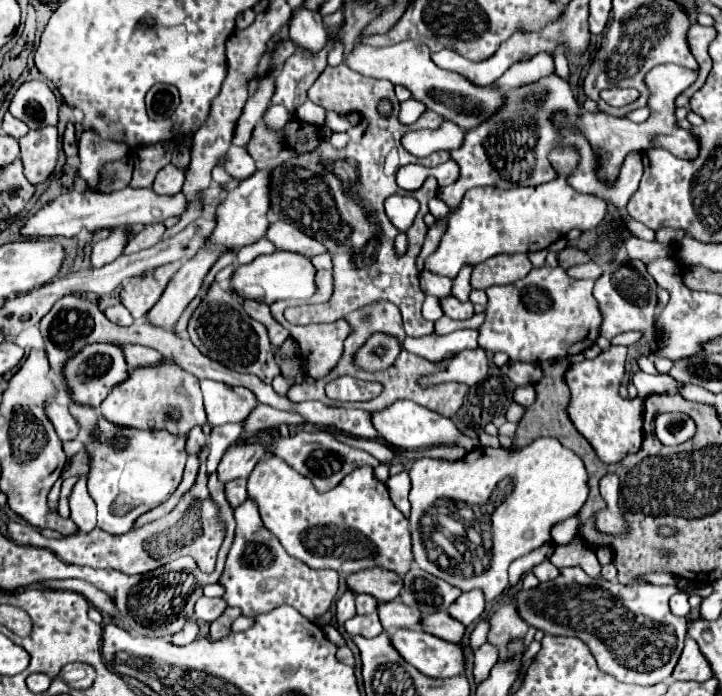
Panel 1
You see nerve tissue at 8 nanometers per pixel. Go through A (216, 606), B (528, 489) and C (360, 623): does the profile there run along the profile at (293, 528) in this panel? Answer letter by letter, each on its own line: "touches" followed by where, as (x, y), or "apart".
A: apart
B: touches (410, 539)
C: apart

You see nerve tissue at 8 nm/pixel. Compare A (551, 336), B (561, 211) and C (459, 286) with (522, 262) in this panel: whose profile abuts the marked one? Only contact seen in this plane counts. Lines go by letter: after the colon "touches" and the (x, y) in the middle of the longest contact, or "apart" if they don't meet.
A: touches (510, 283)
B: touches (501, 254)
C: touches (470, 278)

